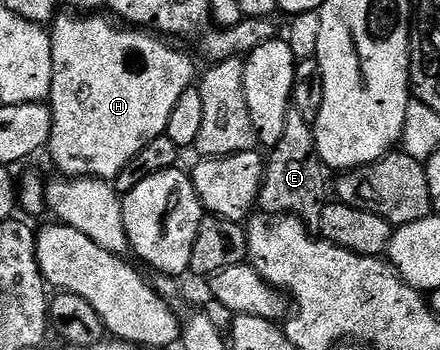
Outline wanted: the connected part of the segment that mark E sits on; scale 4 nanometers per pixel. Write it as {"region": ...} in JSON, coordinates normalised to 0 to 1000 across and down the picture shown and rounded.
{"region":[[[657,309],[641,397],[632,397],[632,409],[616,417],[611,437],[618,440],[607,440],[605,449],[589,594],[618,626],[652,614],[682,623],[702,649],[725,646],[732,603],[750,574],[750,517],[745,529],[743,506],[748,497],[718,429],[718,386],[711,360],[700,357],[695,340],[686,340],[686,329],[677,329],[673,311]]]}

